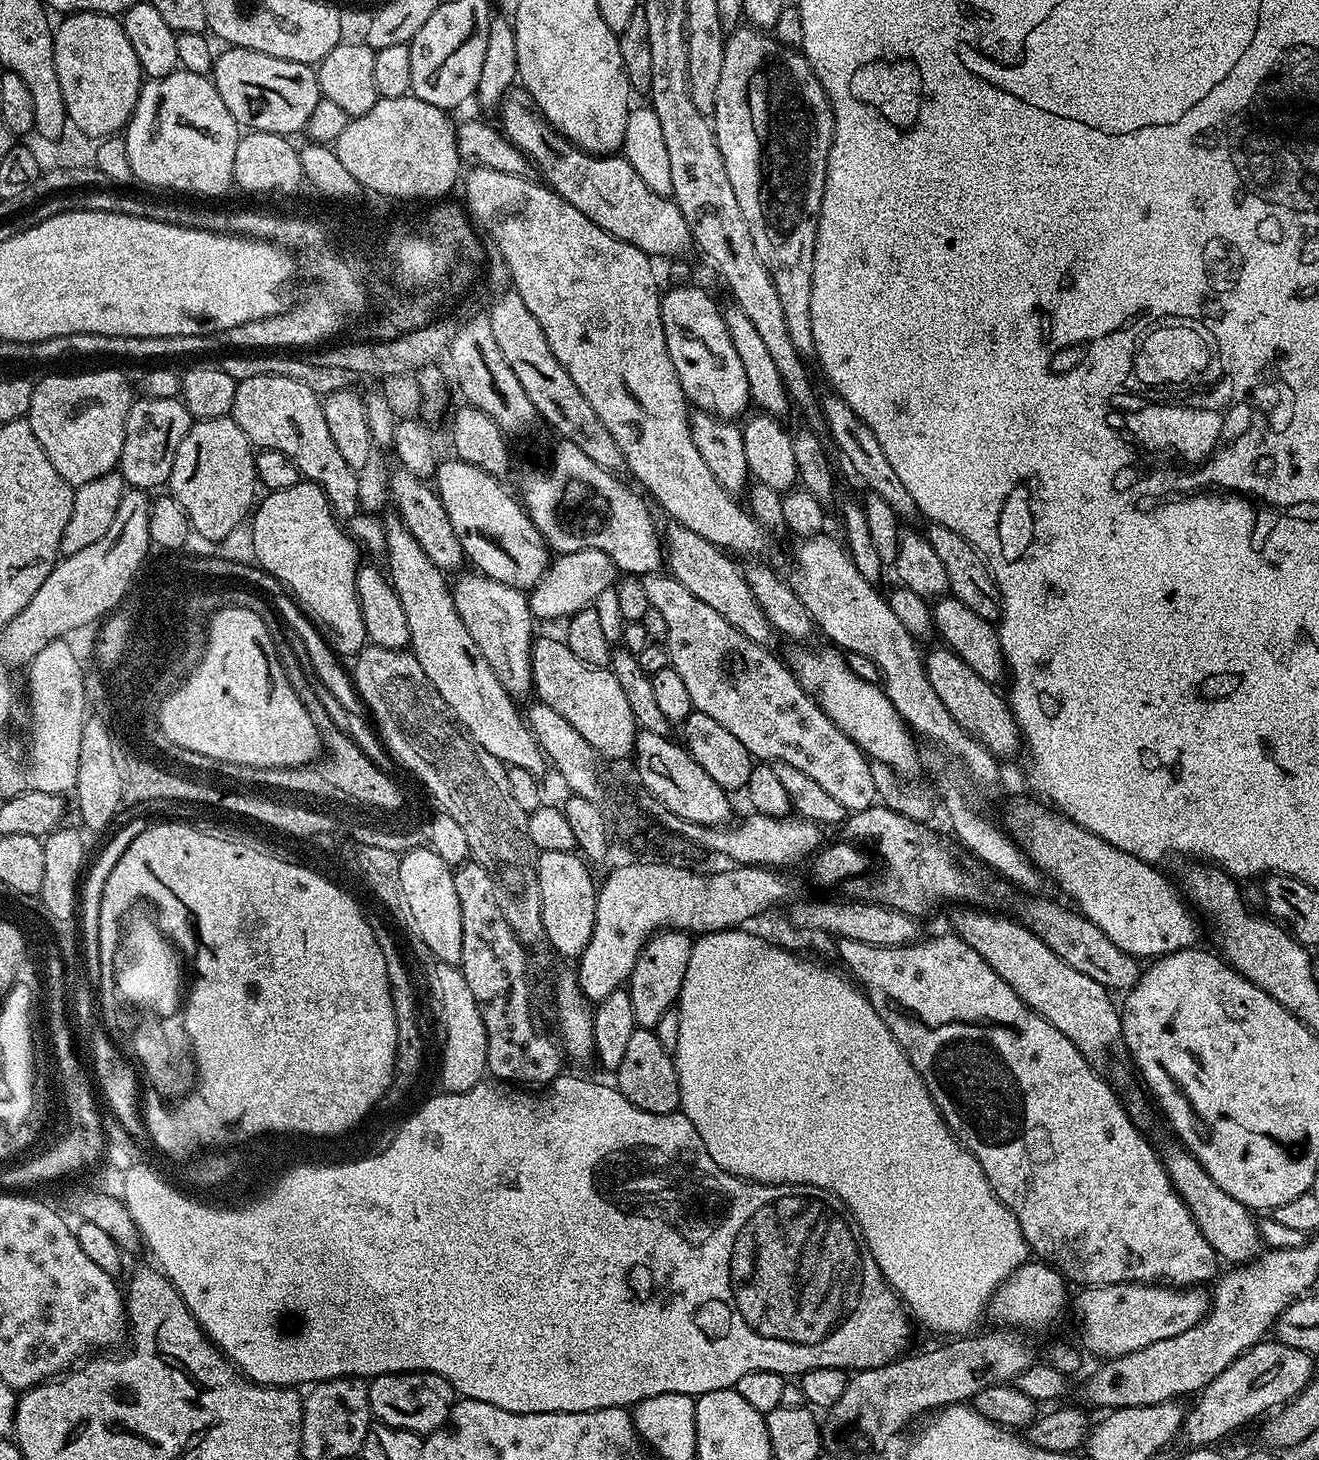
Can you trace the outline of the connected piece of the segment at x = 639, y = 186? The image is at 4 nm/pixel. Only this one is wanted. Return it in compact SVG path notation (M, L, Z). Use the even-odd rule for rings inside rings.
M523 90L509 92L498 109L498 115L504 119L504 135L518 146L518 150L528 155L535 171L544 175L541 176L543 183L570 202L570 206L582 210L590 222L602 226L602 230L614 238L638 246L638 250L650 258L684 258L688 251L693 251L692 231L686 218L682 218L682 210L678 210L676 201L650 190L650 186L642 182L638 170L634 170L623 155L592 156L577 148L548 125Z

